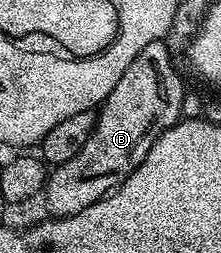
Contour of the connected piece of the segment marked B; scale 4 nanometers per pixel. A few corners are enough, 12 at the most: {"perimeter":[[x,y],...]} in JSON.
{"perimeter":[[163,48],[126,68],[86,146],[49,171],[53,217],[94,206],[181,119]]}

